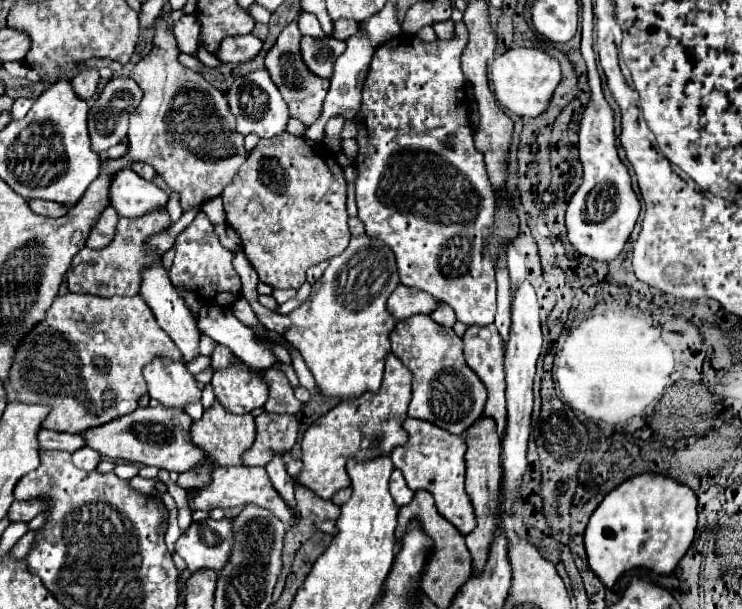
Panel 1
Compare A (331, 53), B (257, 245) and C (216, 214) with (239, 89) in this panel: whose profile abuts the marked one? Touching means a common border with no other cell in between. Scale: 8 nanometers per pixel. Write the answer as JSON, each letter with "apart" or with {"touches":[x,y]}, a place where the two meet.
{"A":"apart","B":{"touches":[273,136]},"C":"apart"}

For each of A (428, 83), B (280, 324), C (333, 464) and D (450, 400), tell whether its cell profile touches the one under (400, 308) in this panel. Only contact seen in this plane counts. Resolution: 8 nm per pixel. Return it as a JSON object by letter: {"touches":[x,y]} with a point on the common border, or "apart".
{"A":{"touches":[421,290]},"B":{"touches":[388,309]},"C":"apart","D":{"touches":[414,315]}}

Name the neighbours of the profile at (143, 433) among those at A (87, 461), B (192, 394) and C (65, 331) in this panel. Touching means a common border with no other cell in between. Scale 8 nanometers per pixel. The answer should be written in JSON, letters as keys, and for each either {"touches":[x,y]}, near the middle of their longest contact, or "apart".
{"A":{"touches":[95,450]},"B":{"touches":[170,407]},"C":{"touches":[110,421]}}

